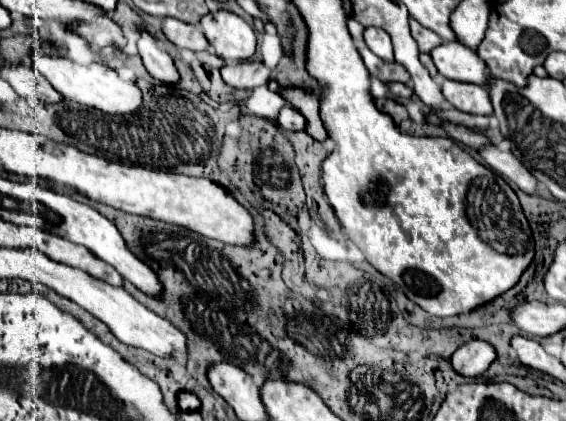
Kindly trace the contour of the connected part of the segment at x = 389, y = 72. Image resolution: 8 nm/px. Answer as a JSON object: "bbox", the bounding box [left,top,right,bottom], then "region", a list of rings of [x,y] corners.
{"bbox":[360,47,410,85],"region":[[[368,47],[360,49],[360,55],[364,59],[364,65],[368,67],[368,71],[380,79],[384,85],[388,83],[408,83],[410,81],[410,75],[406,73],[406,69],[402,69],[402,65],[398,65],[396,61],[394,63],[386,63],[382,61],[380,57],[376,57]]]}

